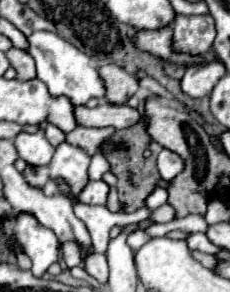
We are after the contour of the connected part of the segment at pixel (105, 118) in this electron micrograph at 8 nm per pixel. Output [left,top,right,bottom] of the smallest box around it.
[74,101,142,129]

